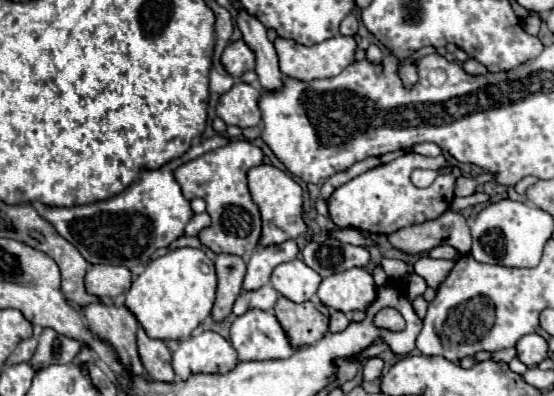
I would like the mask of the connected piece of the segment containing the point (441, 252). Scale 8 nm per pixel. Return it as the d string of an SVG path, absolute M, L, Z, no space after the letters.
M440 245L440 247L432 249L428 255L432 259L452 259L452 261L458 259L458 251L454 251L454 247L450 247L450 245Z

